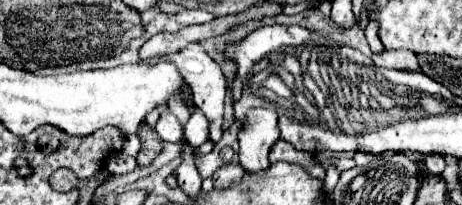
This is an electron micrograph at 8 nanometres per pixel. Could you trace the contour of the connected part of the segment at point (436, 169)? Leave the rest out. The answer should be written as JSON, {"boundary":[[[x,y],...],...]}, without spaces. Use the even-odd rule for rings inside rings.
{"boundary":[[[428,155],[424,159],[424,165],[426,165],[426,171],[432,173],[432,175],[440,175],[446,167],[446,159],[442,155]]]}

